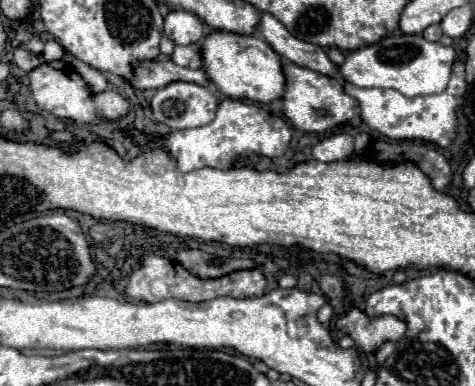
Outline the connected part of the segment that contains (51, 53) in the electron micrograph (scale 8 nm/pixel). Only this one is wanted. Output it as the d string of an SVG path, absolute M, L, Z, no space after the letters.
M46 41L46 47L44 47L44 51L42 51L42 57L46 59L46 61L56 61L56 59L62 59L64 57L64 49L60 47L60 43L56 43L56 41Z

